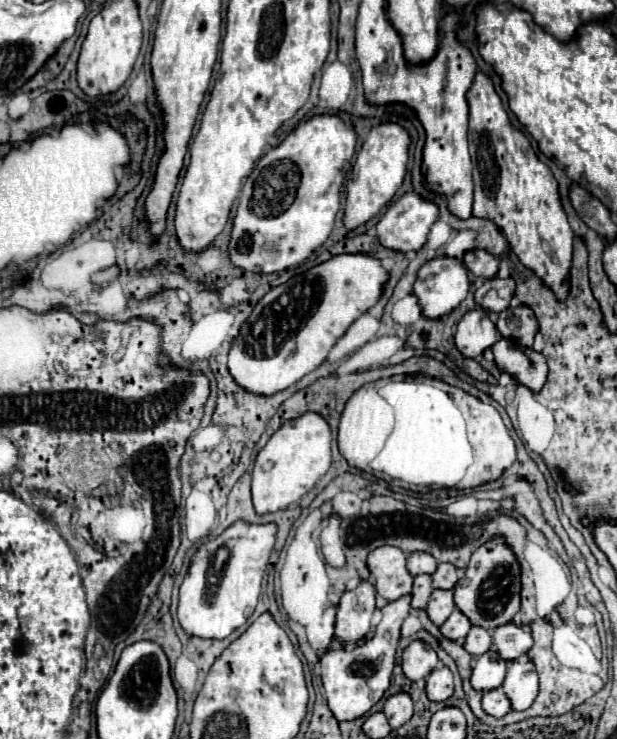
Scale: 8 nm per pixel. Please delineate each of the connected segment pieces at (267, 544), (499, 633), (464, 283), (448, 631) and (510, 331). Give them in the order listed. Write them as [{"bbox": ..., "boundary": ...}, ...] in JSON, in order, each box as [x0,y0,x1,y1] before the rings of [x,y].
[{"bbox":[178,521,276,639],"boundary":[[[236,521],[220,537],[206,541],[196,553],[180,585],[178,621],[186,635],[202,639],[226,639],[254,613],[268,555],[274,549],[276,525],[250,525]]]},{"bbox":[492,623,534,661],"boundary":[[[506,623],[492,633],[492,643],[502,661],[516,661],[530,651],[534,641],[524,627],[516,623]]]},{"bbox":[414,257,470,319],"boundary":[[[438,257],[424,263],[414,283],[414,295],[426,319],[440,319],[442,315],[448,315],[450,311],[454,311],[466,299],[468,289],[470,289],[470,277],[466,267],[462,265],[460,259],[450,259],[450,257]]]},{"bbox":[440,609,472,641],"boundary":[[[454,609],[454,613],[444,621],[444,625],[440,627],[440,631],[450,641],[462,641],[466,637],[466,633],[468,633],[470,627],[472,627],[470,621],[458,609]]]},{"bbox":[496,305,538,347],"boundary":[[[520,305],[520,307],[508,307],[496,317],[496,329],[502,337],[508,337],[510,341],[516,341],[522,347],[532,347],[534,335],[538,333],[538,321],[532,313],[532,309]]]}]

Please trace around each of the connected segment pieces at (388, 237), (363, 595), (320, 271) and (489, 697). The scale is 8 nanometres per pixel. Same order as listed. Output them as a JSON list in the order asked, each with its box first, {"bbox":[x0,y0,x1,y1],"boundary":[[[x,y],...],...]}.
[{"bbox":[376,193,438,251],"boundary":[[[406,193],[386,209],[376,225],[376,235],[386,249],[420,251],[436,219],[438,207],[434,203],[420,199],[416,193]]]},{"bbox":[336,581,376,645],"boundary":[[[362,581],[356,589],[342,595],[336,611],[336,639],[344,645],[354,645],[368,633],[370,619],[376,609],[374,597],[374,585],[368,581]]]},{"bbox":[228,255,388,395],"boundary":[[[336,255],[284,285],[268,291],[240,327],[228,353],[234,381],[250,393],[274,395],[320,367],[344,331],[364,315],[382,293],[388,271],[370,255]]]},{"bbox":[482,689,510,717],"boundary":[[[492,689],[482,695],[482,709],[492,717],[504,717],[510,711],[510,701],[502,689]]]}]

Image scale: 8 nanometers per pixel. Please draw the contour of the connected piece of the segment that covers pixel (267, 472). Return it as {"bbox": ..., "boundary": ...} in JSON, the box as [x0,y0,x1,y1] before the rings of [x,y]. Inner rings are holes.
{"bbox":[252,413,332,515],"boundary":[[[306,413],[298,419],[286,421],[266,443],[266,447],[258,453],[254,471],[252,471],[252,501],[258,515],[276,513],[286,509],[290,503],[298,501],[306,495],[318,479],[330,469],[332,453],[330,453],[330,427],[328,423],[316,415]]]}

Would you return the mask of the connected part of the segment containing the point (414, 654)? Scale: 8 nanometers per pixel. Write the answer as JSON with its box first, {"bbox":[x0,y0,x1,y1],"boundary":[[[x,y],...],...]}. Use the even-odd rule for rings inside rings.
{"bbox":[402,641,438,681],"boundary":[[[412,641],[402,655],[402,669],[410,681],[426,679],[438,667],[436,653],[422,641]]]}

